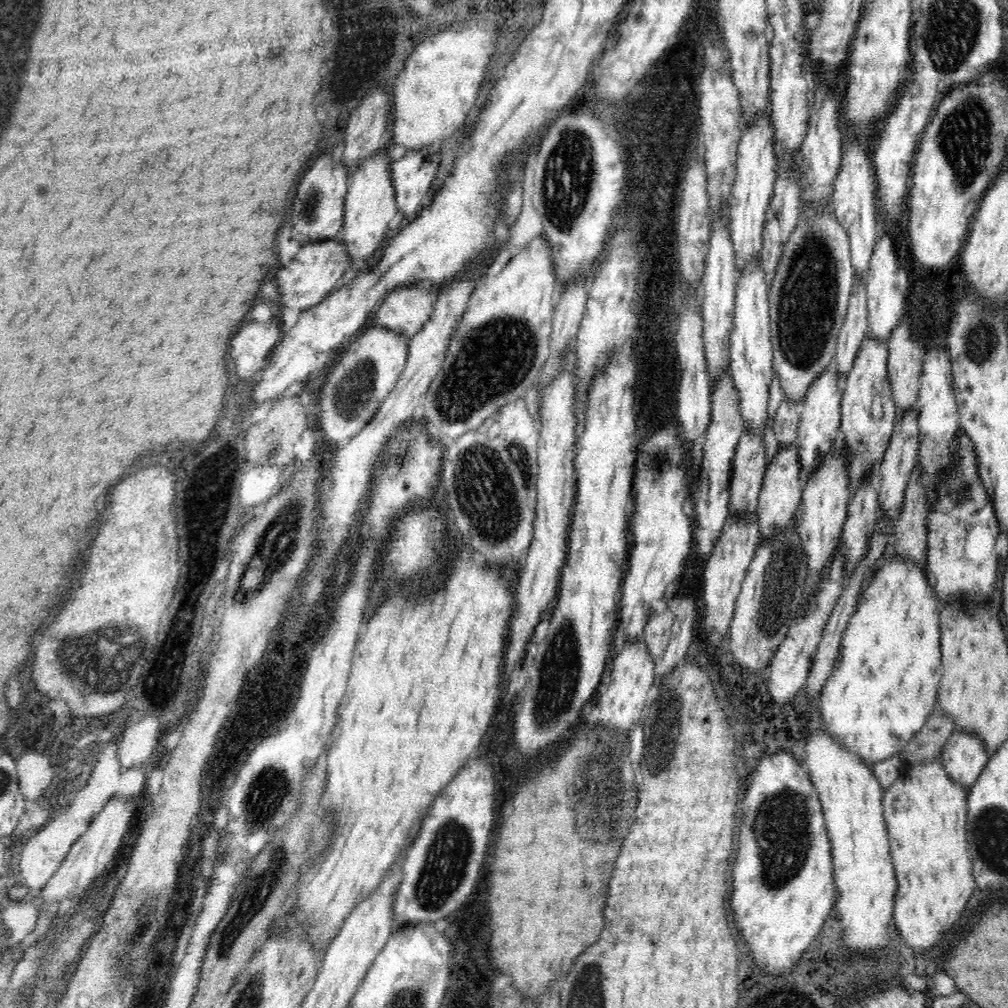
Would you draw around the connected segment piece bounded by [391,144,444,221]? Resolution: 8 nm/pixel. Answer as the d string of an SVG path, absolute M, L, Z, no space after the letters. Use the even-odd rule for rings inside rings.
M433 144L420 150L410 150L391 164L391 181L395 190L397 210L408 221L421 210L422 200L428 194L444 156L434 152Z

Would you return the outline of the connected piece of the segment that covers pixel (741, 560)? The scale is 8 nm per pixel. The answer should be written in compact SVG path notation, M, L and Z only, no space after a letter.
M757 513L742 515L736 522L727 520L724 523L722 532L717 538L713 553L704 565L704 626L706 632L716 635L720 634L722 640L731 627L733 616L735 615L735 604L741 592L742 583L748 570L748 565L761 541L760 529L757 522Z

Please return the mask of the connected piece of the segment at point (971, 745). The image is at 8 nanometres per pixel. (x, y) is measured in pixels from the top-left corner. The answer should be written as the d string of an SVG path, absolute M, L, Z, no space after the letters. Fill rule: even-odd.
M956 728L948 737L940 757L953 782L967 791L972 788L972 784L976 784L989 759L980 737Z

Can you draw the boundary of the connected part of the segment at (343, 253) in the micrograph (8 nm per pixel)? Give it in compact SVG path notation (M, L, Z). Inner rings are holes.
M340 238L307 243L287 265L278 266L274 274L277 288L282 292L282 307L302 312L317 306L345 281L349 269L350 257Z

